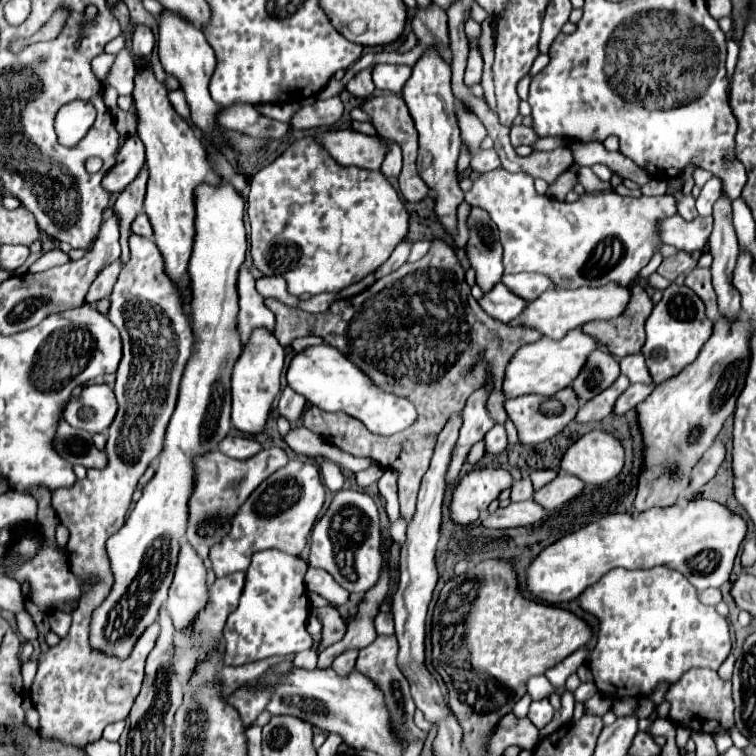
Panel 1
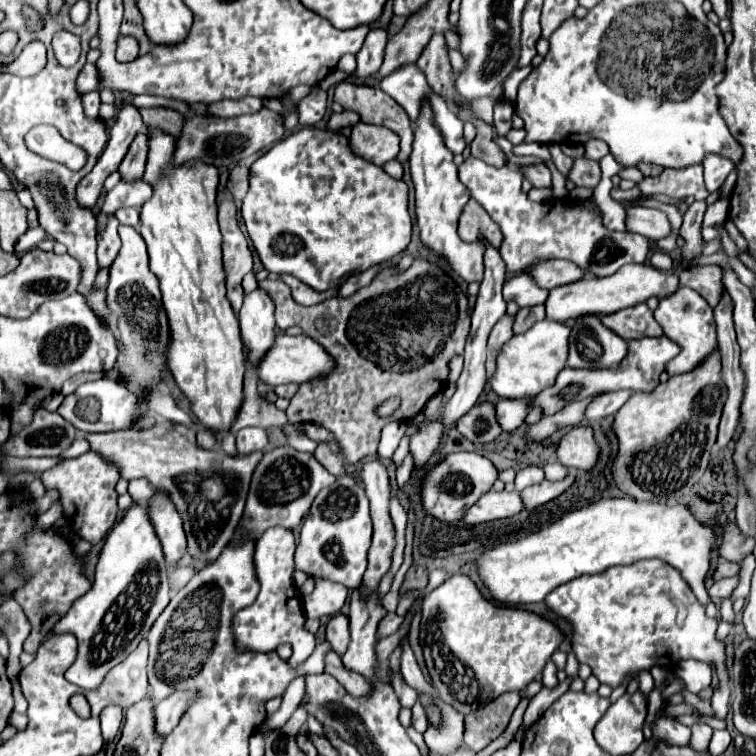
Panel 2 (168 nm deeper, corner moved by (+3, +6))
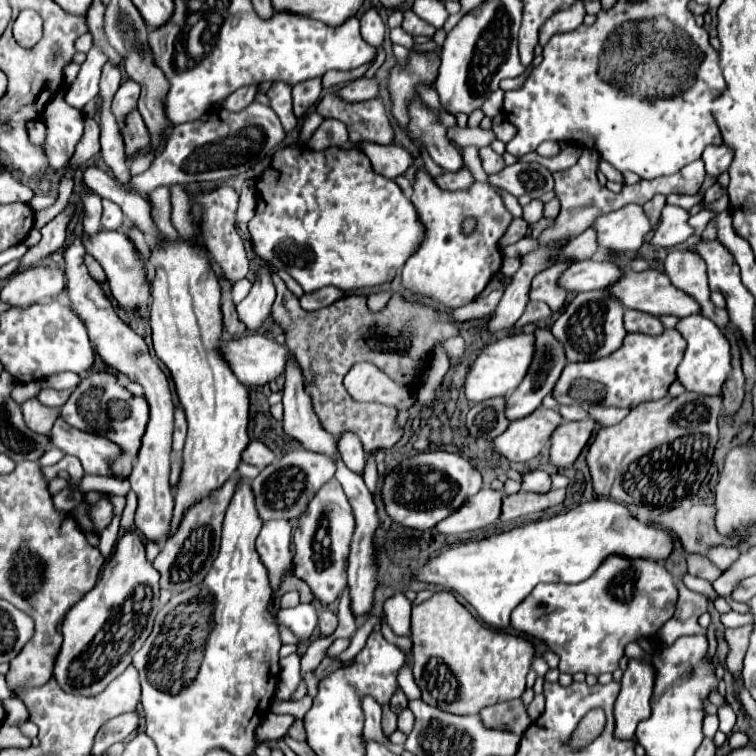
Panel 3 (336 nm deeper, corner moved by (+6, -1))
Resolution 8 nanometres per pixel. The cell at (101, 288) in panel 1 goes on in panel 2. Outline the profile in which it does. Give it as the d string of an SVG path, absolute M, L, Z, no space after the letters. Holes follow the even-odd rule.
M112 217L108 219L106 231L100 235L98 233L98 269L110 269L112 261L116 259L120 251L120 237L118 237L118 219Z

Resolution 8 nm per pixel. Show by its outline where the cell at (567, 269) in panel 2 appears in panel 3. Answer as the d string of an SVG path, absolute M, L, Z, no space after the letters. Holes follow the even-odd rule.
M587 258L581 262L575 262L565 274L561 276L561 286L569 292L585 292L585 290L599 290L615 284L625 270L621 266L615 266L613 262Z

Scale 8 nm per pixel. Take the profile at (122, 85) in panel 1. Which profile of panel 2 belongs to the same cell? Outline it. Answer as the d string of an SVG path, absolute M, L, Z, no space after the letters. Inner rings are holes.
M86 63L84 65L84 71L80 73L80 91L82 93L88 93L88 91L98 91L100 83L102 83L102 75L100 75L100 69L92 69L92 63Z

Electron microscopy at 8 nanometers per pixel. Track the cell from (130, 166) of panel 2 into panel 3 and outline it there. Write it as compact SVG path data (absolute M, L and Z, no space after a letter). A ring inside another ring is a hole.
M131 110L129 116L125 118L125 130L123 130L123 140L125 140L125 150L127 156L133 158L133 154L143 148L149 146L149 132L147 126L141 118L141 114L137 110Z

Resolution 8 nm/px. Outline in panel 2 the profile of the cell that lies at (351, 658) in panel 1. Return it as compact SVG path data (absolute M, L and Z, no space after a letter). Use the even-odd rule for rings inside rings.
M336 615L328 627L326 627L326 639L332 645L332 649L338 655L344 655L348 649L348 641L350 641L350 627L348 627L348 617L346 615Z

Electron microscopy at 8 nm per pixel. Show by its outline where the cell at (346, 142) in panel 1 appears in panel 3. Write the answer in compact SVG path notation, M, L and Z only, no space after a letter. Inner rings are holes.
M371 142L361 144L367 158L373 162L373 170L385 174L385 178L397 178L413 166L413 156L409 150L399 146L371 146Z

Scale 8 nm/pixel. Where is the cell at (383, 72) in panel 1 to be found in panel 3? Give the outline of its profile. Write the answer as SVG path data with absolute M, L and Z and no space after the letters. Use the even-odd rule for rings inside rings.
M419 98L411 102L411 124L409 124L409 136L419 138L421 144L425 144L429 156L447 172L459 172L463 168L461 152L451 144L447 138L447 128L439 122L439 116L429 110Z

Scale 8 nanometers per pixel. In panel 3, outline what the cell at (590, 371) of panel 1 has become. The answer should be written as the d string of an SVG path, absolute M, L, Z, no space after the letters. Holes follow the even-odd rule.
M607 288L593 292L579 292L569 300L561 316L553 322L551 330L563 342L567 360L583 362L583 360L603 358L605 354L617 350L617 346L621 346L627 334L623 326L623 314L625 314L625 306L617 298L613 298Z

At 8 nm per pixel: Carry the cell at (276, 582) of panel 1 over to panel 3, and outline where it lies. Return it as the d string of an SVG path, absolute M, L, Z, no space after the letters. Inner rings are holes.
M269 520L263 522L263 528L257 538L257 554L261 556L261 562L269 570L271 588L275 590L279 582L283 580L283 574L287 568L291 568L291 524L287 520Z

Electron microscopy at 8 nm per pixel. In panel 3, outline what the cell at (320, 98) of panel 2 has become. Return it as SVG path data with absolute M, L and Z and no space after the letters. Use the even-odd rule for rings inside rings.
M311 78L293 86L293 110L299 120L307 114L311 106L315 106L319 94L321 94L321 78Z

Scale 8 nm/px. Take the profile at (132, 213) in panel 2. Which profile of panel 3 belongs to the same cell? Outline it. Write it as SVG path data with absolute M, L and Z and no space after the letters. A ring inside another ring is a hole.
M103 200L103 216L101 216L101 226L105 230L121 230L125 222L125 216L121 212L121 208L111 202L111 200Z

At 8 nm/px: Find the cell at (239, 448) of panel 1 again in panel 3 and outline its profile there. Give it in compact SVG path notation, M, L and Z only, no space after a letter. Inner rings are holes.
M259 440L249 442L249 446L243 452L243 462L251 464L251 466L257 466L257 468L265 468L273 460L275 460L275 454L263 442L259 442Z

